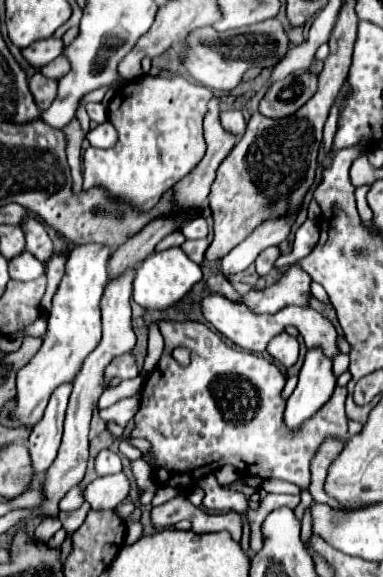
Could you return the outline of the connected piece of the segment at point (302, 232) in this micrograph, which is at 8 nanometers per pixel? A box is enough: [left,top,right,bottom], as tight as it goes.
[275,219,320,268]

